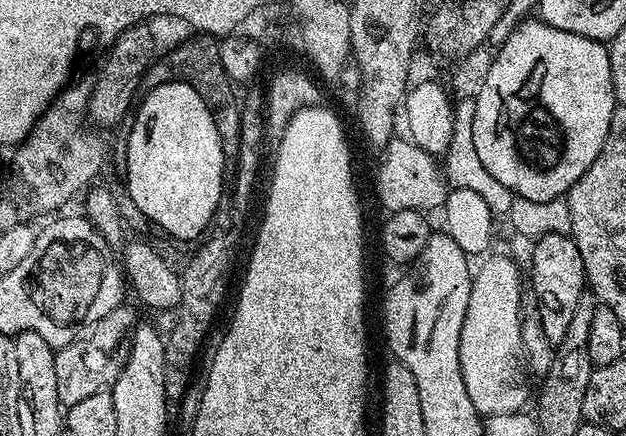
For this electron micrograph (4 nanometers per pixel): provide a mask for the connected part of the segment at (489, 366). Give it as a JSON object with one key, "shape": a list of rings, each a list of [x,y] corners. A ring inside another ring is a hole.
{"shape":[[[488,253],[480,266],[476,265],[471,279],[469,292],[469,308],[465,308],[465,322],[461,324],[461,380],[465,380],[465,392],[469,392],[469,400],[473,400],[473,408],[477,408],[480,416],[505,416],[517,414],[524,409],[527,397],[532,397],[533,390],[527,387],[529,371],[523,357],[521,342],[521,316],[519,305],[525,292],[525,278],[519,275],[519,266],[511,258],[503,254]]]}

